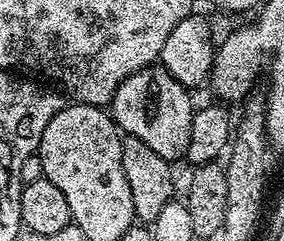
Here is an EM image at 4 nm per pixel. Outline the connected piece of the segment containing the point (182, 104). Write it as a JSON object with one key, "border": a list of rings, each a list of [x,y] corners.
{"border":[[[160,63],[151,64],[148,68],[131,74],[115,90],[111,115],[113,123],[126,136],[139,138],[159,154],[159,158],[170,162],[184,157],[189,150],[191,142],[191,126],[193,125],[193,114],[195,103],[191,97],[190,89],[184,88]]]}

